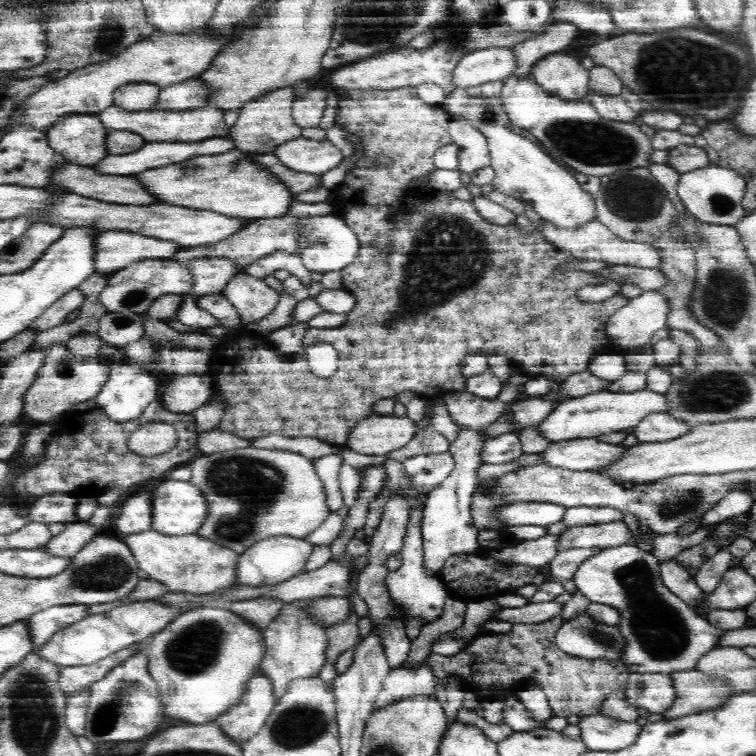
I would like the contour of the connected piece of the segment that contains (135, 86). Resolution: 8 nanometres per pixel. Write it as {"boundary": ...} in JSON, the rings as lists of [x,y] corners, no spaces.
{"boundary":[[[128,82],[119,86],[113,94],[113,105],[125,111],[155,108],[160,87],[152,82]]]}

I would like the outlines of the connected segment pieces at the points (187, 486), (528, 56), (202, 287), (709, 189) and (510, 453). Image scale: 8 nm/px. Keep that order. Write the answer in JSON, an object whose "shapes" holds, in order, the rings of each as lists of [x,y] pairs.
{"shapes":[[[[164,480],[151,495],[152,529],[169,535],[196,533],[208,514],[200,489],[192,481]]],[[[551,18],[548,27],[542,34],[513,46],[512,51],[516,55],[518,66],[512,75],[530,76],[529,72],[543,56],[568,48],[579,33],[580,30],[574,23],[570,23],[566,19]]],[[[219,256],[210,257],[195,259],[191,267],[192,275],[197,280],[194,284],[194,292],[192,292],[195,297],[204,296],[204,294],[218,294],[223,286],[234,278],[234,274],[242,270],[234,263]]],[[[712,162],[709,166],[682,173],[677,185],[677,194],[690,216],[701,222],[733,226],[747,214],[742,205],[747,184],[744,176]]],[[[508,432],[486,441],[480,458],[484,463],[506,463],[524,456],[524,453],[517,433]]]]}

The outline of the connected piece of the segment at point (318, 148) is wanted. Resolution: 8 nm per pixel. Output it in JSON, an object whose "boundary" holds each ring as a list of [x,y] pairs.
{"boundary":[[[302,136],[281,145],[273,154],[290,169],[320,176],[341,164],[345,157],[343,150],[328,140]]]}

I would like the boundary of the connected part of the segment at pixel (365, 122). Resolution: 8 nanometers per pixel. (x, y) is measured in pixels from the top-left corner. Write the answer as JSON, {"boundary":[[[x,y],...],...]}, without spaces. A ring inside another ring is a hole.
{"boundary":[[[402,86],[396,87],[392,90],[352,90],[344,100],[339,102],[336,114],[336,126],[342,126],[345,130],[352,135],[356,135],[358,143],[362,146],[362,154],[356,160],[354,168],[350,168],[346,172],[346,177],[342,180],[338,190],[338,197],[331,200],[329,197],[325,203],[332,207],[332,216],[340,216],[342,220],[350,226],[354,234],[359,240],[359,251],[355,256],[356,260],[352,265],[340,271],[342,276],[342,288],[346,291],[356,295],[357,303],[355,307],[347,312],[346,322],[336,328],[312,328],[304,333],[303,348],[298,354],[284,355],[276,349],[272,349],[264,336],[242,332],[238,336],[221,339],[210,348],[212,354],[211,370],[209,375],[213,378],[214,389],[211,396],[211,402],[214,400],[221,400],[226,403],[226,414],[218,421],[217,426],[222,427],[223,430],[231,431],[232,434],[245,438],[247,441],[260,438],[264,434],[278,434],[290,438],[298,437],[314,437],[330,443],[331,445],[346,446],[348,435],[350,431],[362,419],[369,418],[373,415],[373,406],[378,400],[382,398],[395,397],[401,392],[415,392],[428,400],[434,398],[443,398],[446,394],[453,391],[464,391],[466,388],[467,379],[461,376],[459,368],[461,367],[461,360],[467,354],[505,354],[509,358],[511,365],[515,365],[517,370],[521,370],[524,374],[528,374],[530,378],[536,376],[547,376],[556,382],[564,382],[569,378],[570,374],[584,372],[587,370],[590,361],[597,354],[606,354],[613,352],[613,344],[610,337],[605,332],[605,324],[607,320],[622,306],[628,304],[629,298],[622,295],[622,293],[613,294],[606,300],[600,302],[585,302],[576,298],[576,290],[584,286],[594,286],[596,284],[606,284],[605,280],[597,278],[594,273],[586,273],[578,270],[568,269],[566,272],[561,272],[559,267],[566,262],[576,262],[577,258],[570,253],[560,251],[556,245],[550,244],[538,231],[524,233],[521,232],[515,224],[497,225],[490,223],[483,219],[474,204],[470,200],[459,200],[453,196],[453,192],[446,190],[436,190],[436,192],[428,192],[426,189],[421,188],[420,180],[423,177],[428,177],[434,170],[433,158],[436,152],[452,143],[452,136],[448,131],[451,124],[452,115],[446,111],[441,105],[426,104],[417,94],[415,86]],[[379,157],[386,157],[392,159],[390,166],[381,166],[377,164]],[[416,179],[417,195],[411,196],[409,193],[410,182]],[[398,215],[405,215],[403,220],[404,224],[398,223]],[[376,234],[385,234],[389,238],[390,248],[380,251],[374,245],[374,238]],[[327,342],[338,352],[339,364],[338,370],[328,378],[320,378],[314,376],[308,365],[305,363],[306,349],[313,344]]]}

